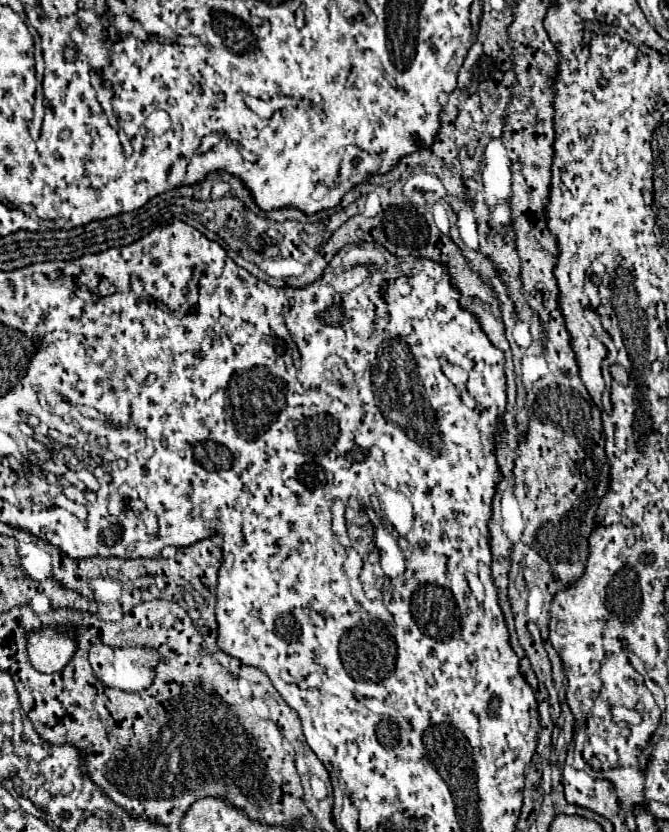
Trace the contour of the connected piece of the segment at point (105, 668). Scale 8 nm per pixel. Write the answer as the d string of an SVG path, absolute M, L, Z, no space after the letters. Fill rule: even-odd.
M97 643L89 651L89 663L97 675L97 679L105 687L129 691L129 693L139 693L145 691L153 679L155 679L155 667L159 663L159 653L157 649L151 647L127 647L127 649L115 649L103 643Z

